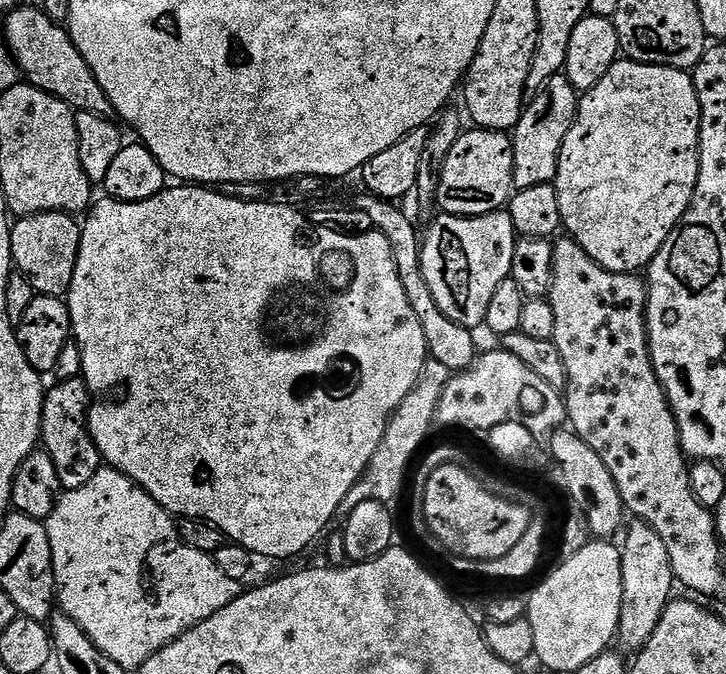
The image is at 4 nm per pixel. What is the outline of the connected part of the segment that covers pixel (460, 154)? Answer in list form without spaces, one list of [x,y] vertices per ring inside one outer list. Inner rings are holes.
[[[473,127],[461,132],[454,150],[442,166],[442,178],[436,191],[439,211],[449,216],[481,216],[499,212],[514,195],[514,146],[507,132],[492,132]]]

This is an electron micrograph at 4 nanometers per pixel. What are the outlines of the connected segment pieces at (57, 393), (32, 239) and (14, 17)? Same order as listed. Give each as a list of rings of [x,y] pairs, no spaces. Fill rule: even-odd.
[[[83,379],[61,380],[53,383],[45,391],[42,408],[42,426],[40,427],[40,444],[43,451],[50,454],[54,467],[58,469],[58,482],[64,492],[78,490],[98,474],[102,466],[98,446],[94,446],[94,438],[88,432],[85,405],[68,404],[68,392],[84,392],[86,385]]]
[[[39,212],[36,216],[21,216],[13,223],[12,263],[38,296],[67,297],[78,262],[80,229],[77,217],[66,212]]]
[[[31,6],[16,8],[13,12],[7,13],[5,20],[8,21],[4,24],[5,37],[3,36],[3,39],[27,83],[62,98],[74,110],[106,117],[113,115],[112,103],[110,98],[106,98],[106,90],[102,90],[102,86],[98,86],[90,66],[86,66],[86,58],[82,58],[82,54],[74,46],[72,37],[68,35],[68,29],[63,23],[52,21],[39,7],[31,8]]]

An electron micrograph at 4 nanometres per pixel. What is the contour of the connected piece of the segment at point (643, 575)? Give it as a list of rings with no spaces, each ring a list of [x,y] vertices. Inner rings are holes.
[[[633,519],[632,525],[627,525],[623,533],[624,544],[620,548],[620,561],[622,562],[622,610],[620,611],[620,631],[618,633],[619,643],[624,643],[631,650],[639,650],[650,642],[650,634],[658,630],[658,622],[666,610],[669,600],[673,599],[672,584],[674,588],[674,577],[670,566],[670,554],[666,550],[662,538],[658,538],[654,526],[650,526],[644,520]]]

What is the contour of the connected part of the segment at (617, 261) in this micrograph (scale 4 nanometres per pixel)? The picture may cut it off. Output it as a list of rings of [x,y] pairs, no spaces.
[[[627,58],[617,59],[614,66],[610,66],[610,70],[606,70],[606,75],[602,78],[602,82],[598,82],[598,86],[594,86],[589,92],[583,93],[579,97],[578,107],[576,109],[576,117],[570,126],[570,134],[566,134],[566,142],[562,142],[562,150],[558,158],[558,170],[556,171],[556,193],[558,194],[558,210],[562,210],[562,218],[560,223],[563,231],[567,233],[571,239],[578,242],[578,246],[582,246],[582,250],[586,250],[586,254],[590,254],[590,258],[594,258],[594,262],[598,266],[602,266],[611,272],[626,272],[629,274],[639,273],[641,270],[647,269],[652,263],[652,259],[658,254],[658,250],[662,250],[662,246],[666,242],[666,238],[678,226],[678,222],[686,214],[686,210],[692,204],[692,195],[696,189],[698,182],[698,170],[700,169],[700,103],[698,102],[698,94],[696,87],[692,81],[691,75],[683,68],[671,68],[670,66],[658,66],[657,64],[643,64],[637,60],[629,60]]]

